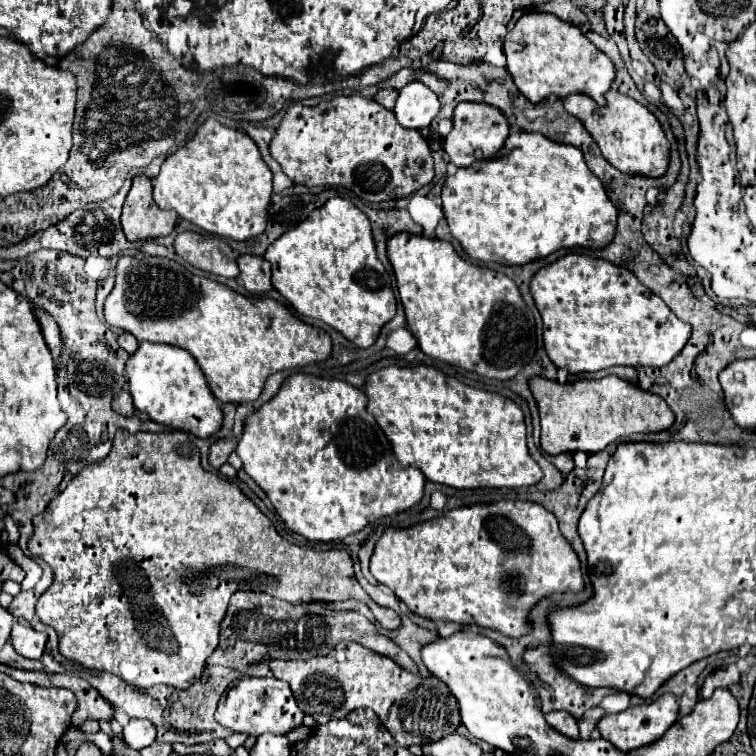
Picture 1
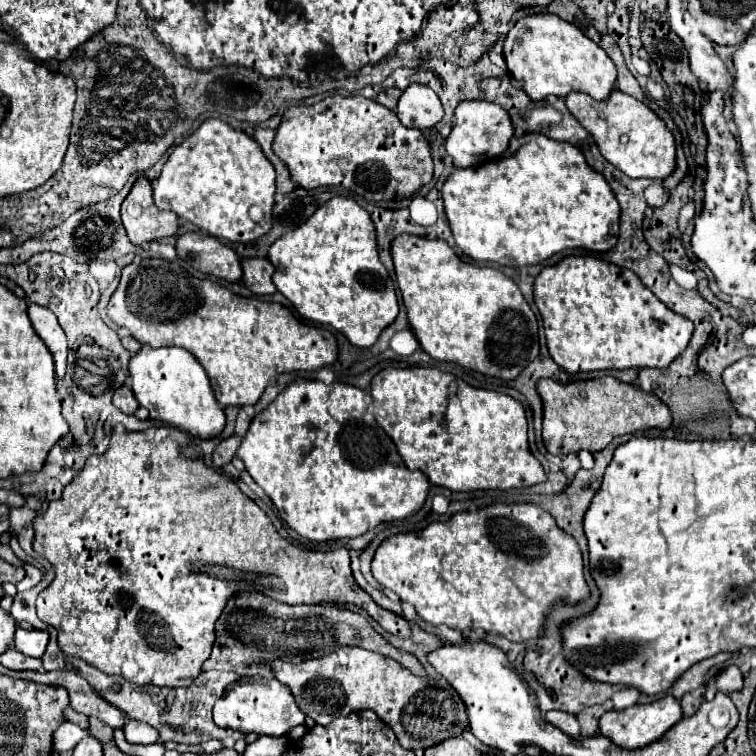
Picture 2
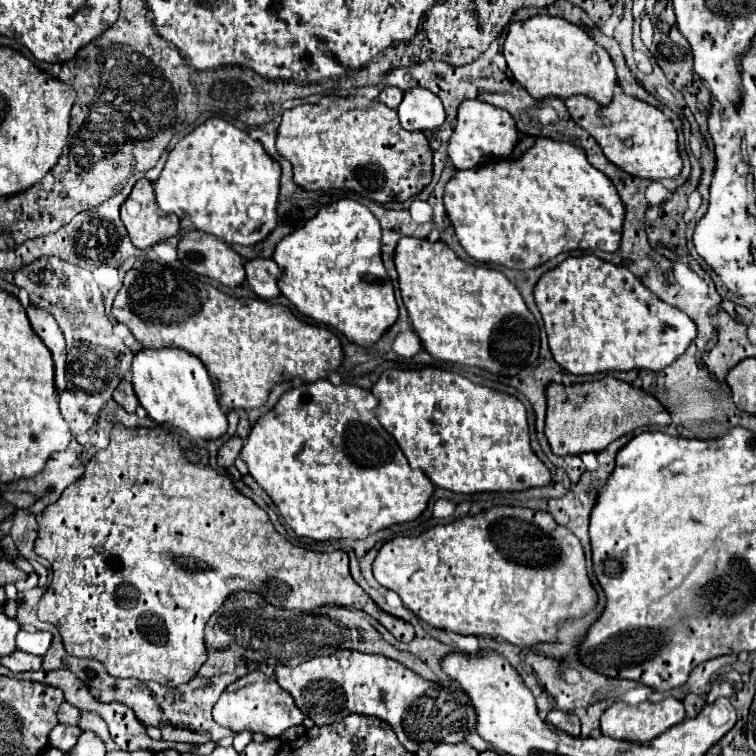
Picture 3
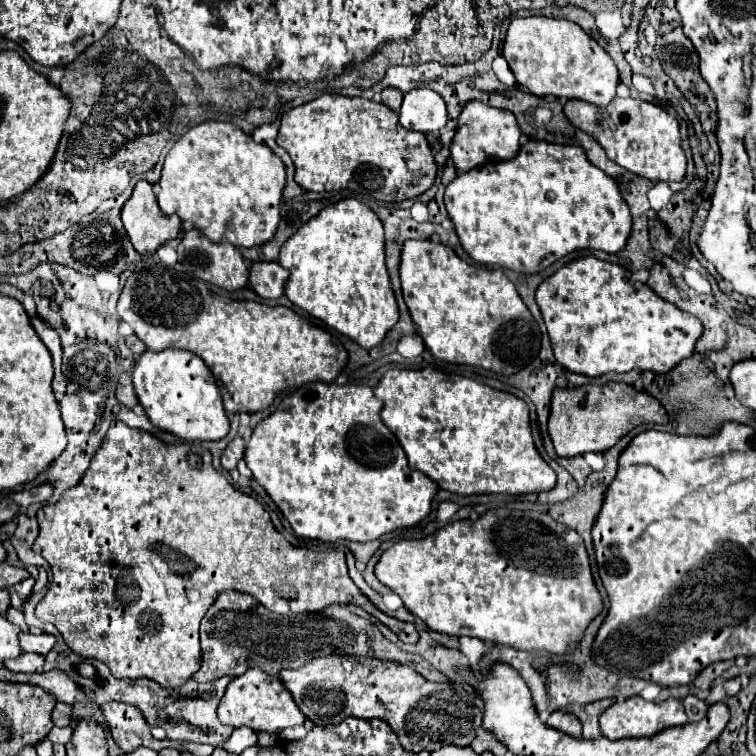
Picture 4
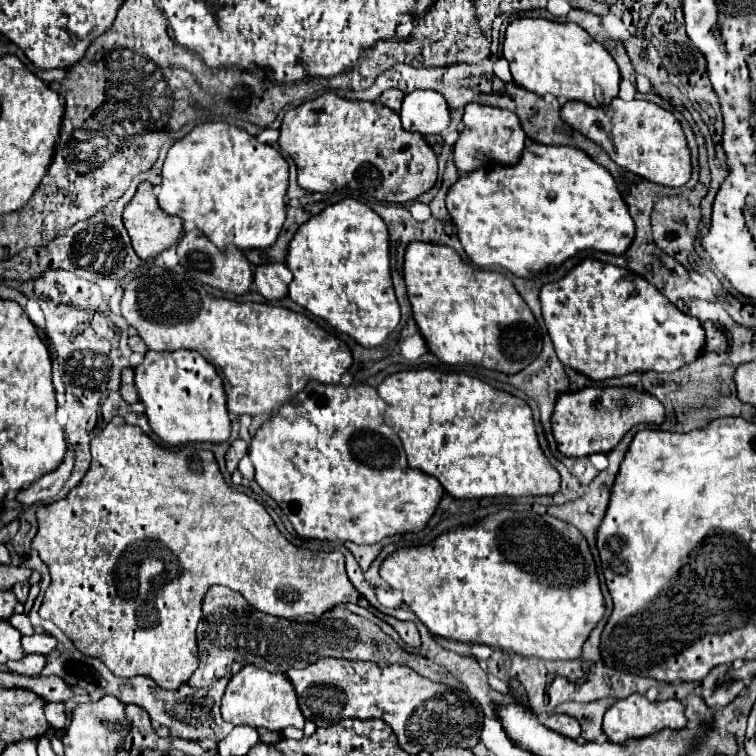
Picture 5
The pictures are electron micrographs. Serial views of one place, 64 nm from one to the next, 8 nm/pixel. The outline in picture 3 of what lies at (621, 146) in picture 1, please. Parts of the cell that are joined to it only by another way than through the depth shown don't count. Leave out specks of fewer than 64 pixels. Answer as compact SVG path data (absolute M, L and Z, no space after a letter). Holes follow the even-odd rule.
M620 94L608 106L600 106L584 96L572 96L566 100L566 108L572 120L584 128L604 150L604 156L622 168L624 172L648 180L676 178L682 172L682 158L678 154L678 134L670 118L662 110L650 106L638 98Z

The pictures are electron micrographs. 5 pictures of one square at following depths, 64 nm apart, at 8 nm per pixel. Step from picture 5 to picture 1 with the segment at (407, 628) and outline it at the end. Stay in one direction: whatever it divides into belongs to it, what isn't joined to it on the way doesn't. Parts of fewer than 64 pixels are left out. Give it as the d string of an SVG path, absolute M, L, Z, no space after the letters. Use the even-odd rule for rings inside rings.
M118 430L116 436L114 436L110 454L102 462L96 462L96 464L86 466L84 470L80 470L70 480L70 484L64 488L64 492L60 492L46 506L44 514L40 514L40 516L36 516L32 520L32 524L34 524L34 536L30 538L28 548L30 548L30 552L34 556L40 556L42 560L46 560L54 570L52 586L38 598L38 604L36 604L38 618L58 632L58 648L66 658L70 658L74 662L80 662L84 668L112 672L112 674L124 678L124 682L128 682L132 686L150 688L150 686L156 686L156 684L170 684L170 686L182 688L182 690L192 686L202 676L202 670L206 666L208 656L218 646L220 622L222 622L222 618L226 614L228 600L236 590L266 592L266 594L276 596L280 600L286 600L290 604L360 600L360 602L368 604L368 608L372 610L374 618L378 620L378 624L382 628L388 628L388 630L400 628L400 616L390 608L382 608L382 606L374 604L372 598L362 590L362 586L354 578L352 558L350 558L350 554L346 550L304 550L304 548L284 540L276 532L272 522L258 510L258 506L250 498L246 498L242 494L242 490L234 482L224 480L218 474L206 472L202 468L198 446L192 444L190 436L186 432L180 432L180 430L136 432L136 434L130 434L128 430Z

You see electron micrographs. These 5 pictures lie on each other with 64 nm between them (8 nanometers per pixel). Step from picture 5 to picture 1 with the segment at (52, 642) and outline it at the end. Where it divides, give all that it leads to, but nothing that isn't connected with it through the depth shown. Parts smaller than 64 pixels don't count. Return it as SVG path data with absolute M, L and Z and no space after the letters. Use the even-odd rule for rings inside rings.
M14 622L10 642L18 654L24 654L24 658L32 658L32 660L42 658L46 640L48 640L46 632L36 632L30 626L22 626L20 622Z

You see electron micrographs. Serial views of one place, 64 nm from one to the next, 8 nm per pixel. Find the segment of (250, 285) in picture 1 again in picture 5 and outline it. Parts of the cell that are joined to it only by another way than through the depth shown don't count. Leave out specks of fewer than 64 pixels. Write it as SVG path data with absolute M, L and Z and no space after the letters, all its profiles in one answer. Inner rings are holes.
M264 264L254 272L256 290L266 300L280 300L288 296L288 286L292 282L292 272L286 264Z

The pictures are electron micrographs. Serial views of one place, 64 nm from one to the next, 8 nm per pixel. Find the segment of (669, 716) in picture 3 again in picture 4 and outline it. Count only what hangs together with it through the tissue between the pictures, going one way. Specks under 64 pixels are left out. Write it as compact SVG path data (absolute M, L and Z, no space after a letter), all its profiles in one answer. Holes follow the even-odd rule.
M632 696L626 698L622 702L614 702L602 716L600 716L600 730L606 738L610 740L620 740L620 738L644 738L644 736L654 736L664 728L670 726L684 726L686 714L684 714L684 706L680 700L676 698L668 698L664 702L646 702L640 696Z

